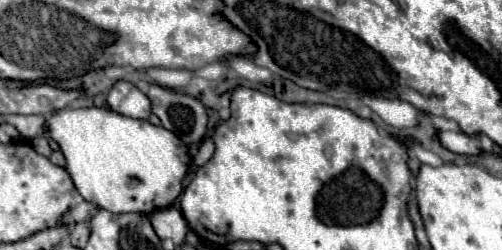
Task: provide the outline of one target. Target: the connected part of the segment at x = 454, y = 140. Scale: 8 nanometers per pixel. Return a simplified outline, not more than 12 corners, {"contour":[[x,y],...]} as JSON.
{"contour":[[439,131],[439,143],[463,155],[481,153],[477,137]]}

